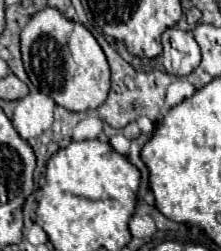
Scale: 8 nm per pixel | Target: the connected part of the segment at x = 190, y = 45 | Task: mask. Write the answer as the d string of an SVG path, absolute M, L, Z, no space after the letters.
M173 26L161 36L161 42L163 42L163 54L161 54L163 66L169 74L183 78L199 66L201 52L191 32L183 32Z

